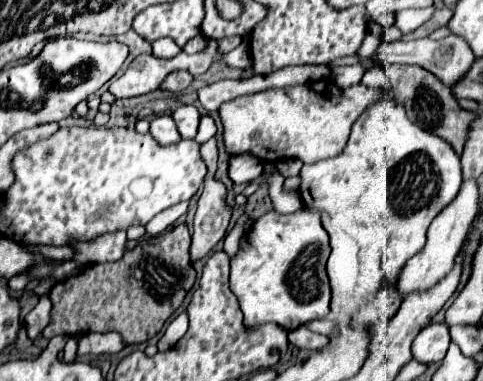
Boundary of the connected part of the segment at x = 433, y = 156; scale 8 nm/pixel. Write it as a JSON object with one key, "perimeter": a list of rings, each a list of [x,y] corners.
{"perimeter":[[[380,67],[364,73],[362,85],[380,89],[384,97],[372,103],[352,125],[352,133],[344,151],[336,157],[322,159],[300,170],[299,196],[305,207],[326,211],[332,219],[323,222],[330,238],[332,253],[328,257],[330,277],[330,309],[336,311],[334,319],[342,321],[346,313],[352,313],[354,303],[373,297],[384,279],[396,279],[406,261],[418,253],[426,243],[426,231],[432,219],[458,195],[462,185],[460,157],[440,137],[416,127],[404,111],[404,105],[396,103],[388,89],[388,79]]]}

